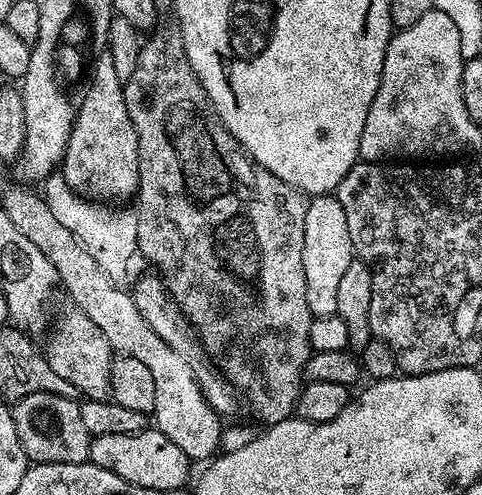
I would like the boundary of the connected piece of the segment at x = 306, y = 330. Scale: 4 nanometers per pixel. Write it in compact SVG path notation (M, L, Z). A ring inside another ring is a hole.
M159 20L152 32L143 40L140 51L140 63L136 71L132 71L132 79L124 82L124 103L128 107L128 115L132 119L132 127L136 127L138 140L138 212L136 221L137 252L150 265L155 265L157 276L162 278L166 292L170 294L183 317L186 318L191 330L196 334L197 344L207 353L205 356L212 362L213 368L225 378L227 384L240 395L243 402L250 404L254 417L269 427L287 421L295 416L298 408L298 396L304 380L302 372L308 363L312 350L310 348L310 322L312 314L306 298L306 280L304 279L304 215L308 204L307 194L296 187L276 179L264 167L260 167L250 158L250 154L238 144L238 141L224 127L218 114L210 107L204 87L200 79L192 71L192 63L188 63L188 55L184 51L184 39L177 20Z

